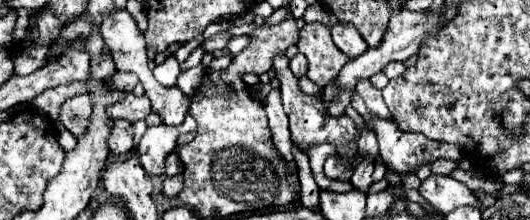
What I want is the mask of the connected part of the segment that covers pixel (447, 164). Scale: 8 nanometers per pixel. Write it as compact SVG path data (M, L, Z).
M440 158L432 163L432 174L450 175L455 168L458 168L455 161Z

